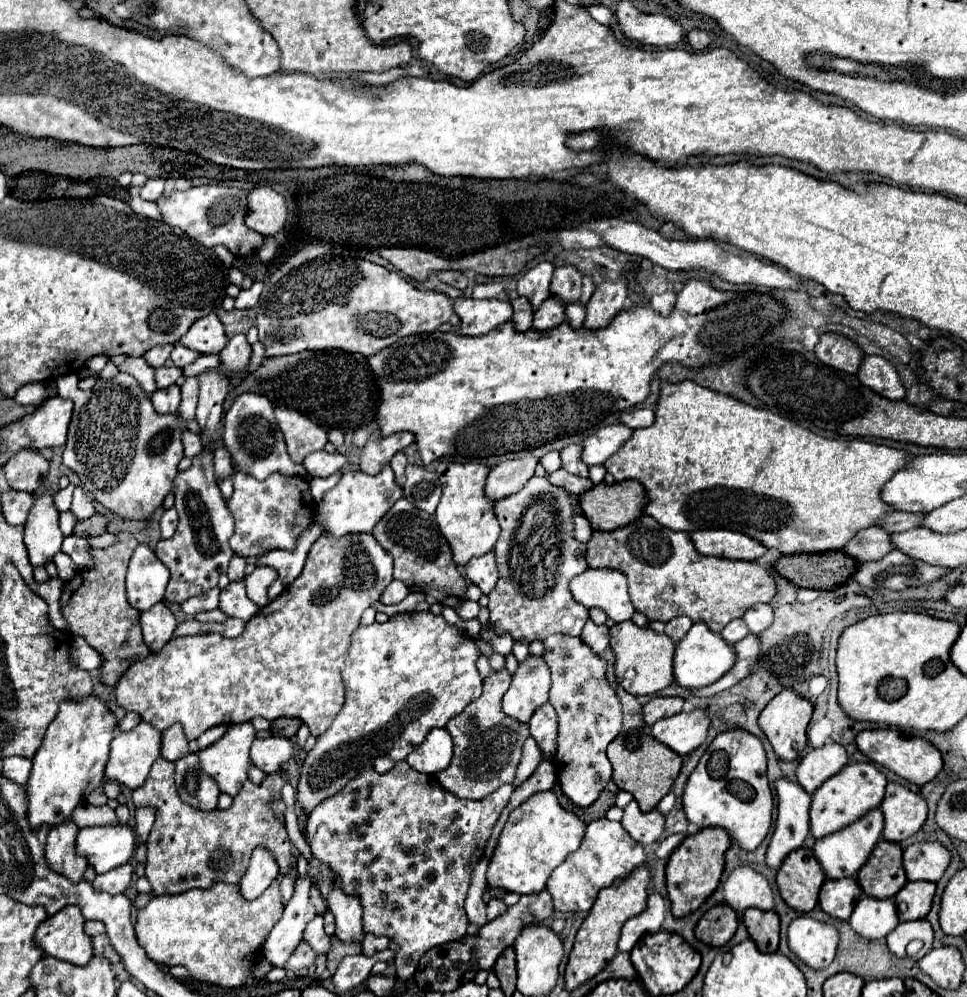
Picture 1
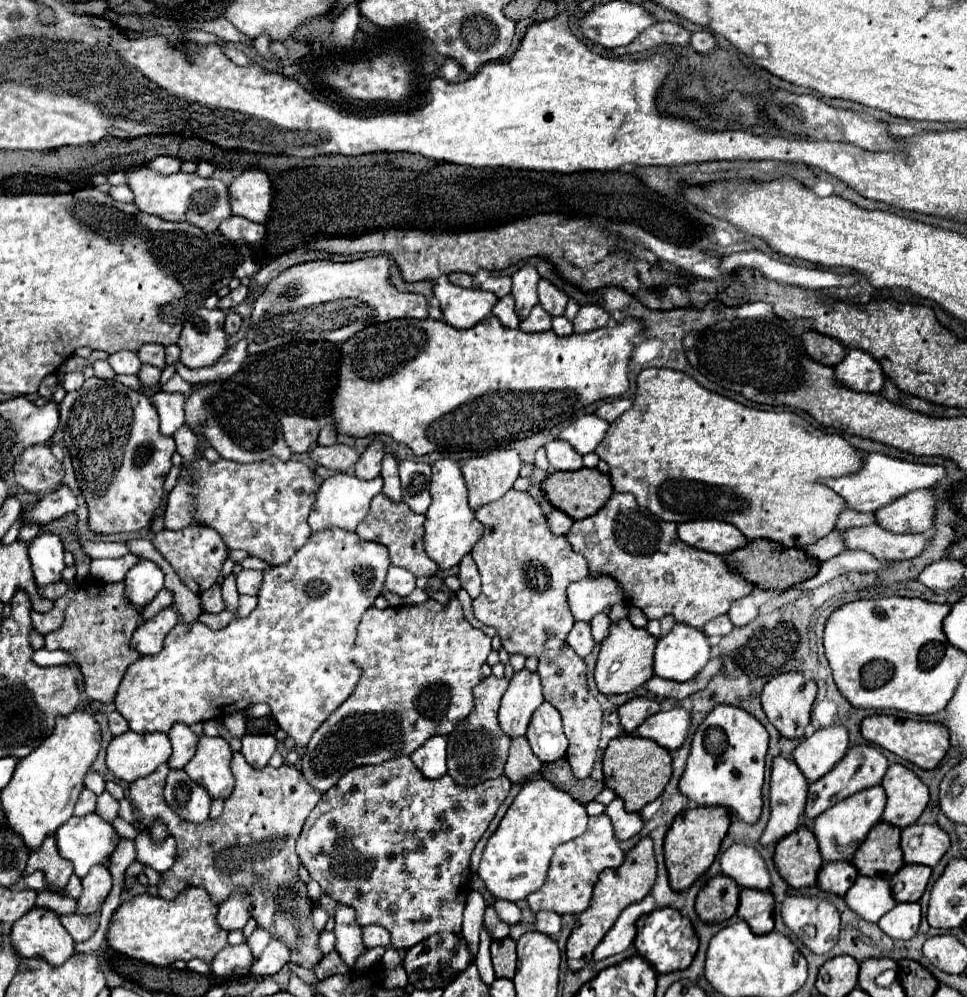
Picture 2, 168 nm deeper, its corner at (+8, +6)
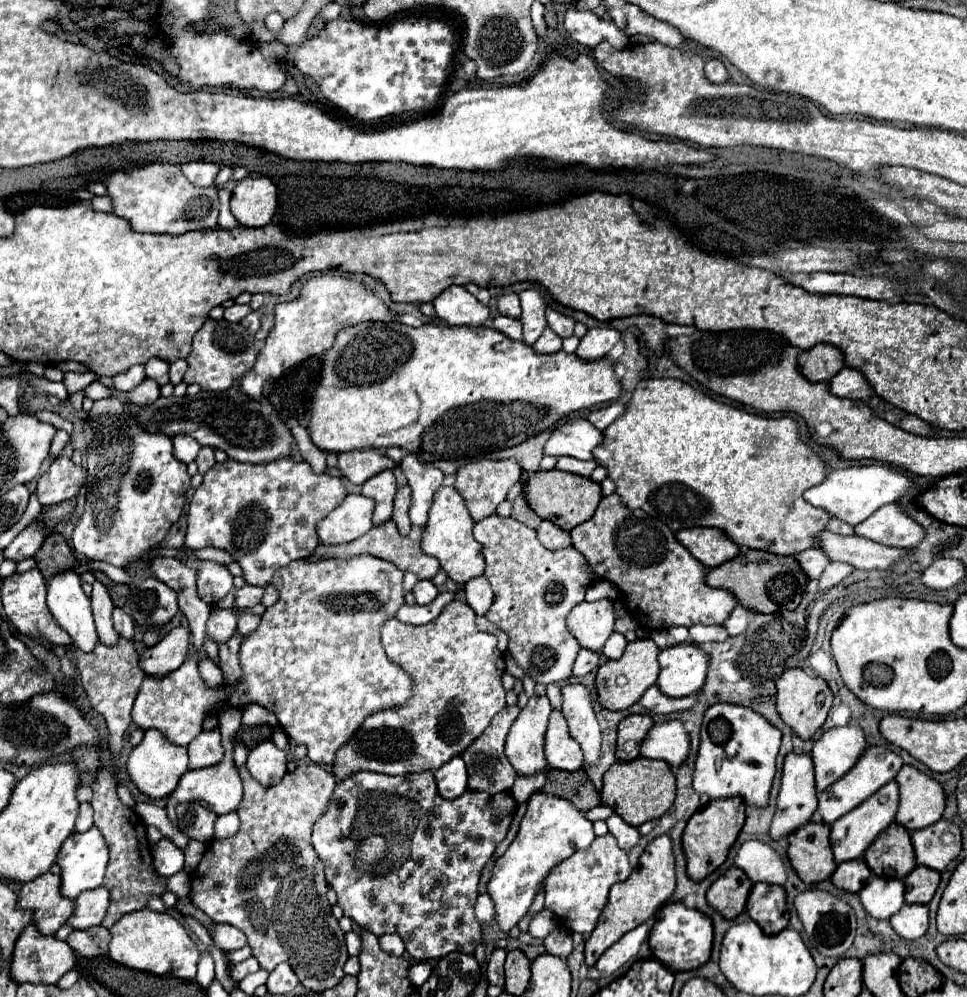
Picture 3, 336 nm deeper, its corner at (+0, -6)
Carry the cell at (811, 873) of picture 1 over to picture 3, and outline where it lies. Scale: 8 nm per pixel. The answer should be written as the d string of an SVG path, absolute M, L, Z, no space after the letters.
M812 823L788 835L788 859L804 883L818 883L838 867L830 849L830 825Z

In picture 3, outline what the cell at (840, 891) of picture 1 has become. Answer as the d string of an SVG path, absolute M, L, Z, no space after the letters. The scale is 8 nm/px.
M854 859L854 861L838 863L838 867L830 879L838 889L858 893L868 883L870 873L872 871L868 871L868 865L864 863L864 859Z

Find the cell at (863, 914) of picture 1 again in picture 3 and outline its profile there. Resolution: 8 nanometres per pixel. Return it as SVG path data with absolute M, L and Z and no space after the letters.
M872 875L858 895L864 909L874 919L890 919L904 905L904 881L896 877Z

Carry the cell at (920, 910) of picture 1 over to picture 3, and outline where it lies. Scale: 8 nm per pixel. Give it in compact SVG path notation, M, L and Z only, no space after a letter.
M916 867L904 877L906 883L906 903L928 903L940 883L940 873L930 867Z

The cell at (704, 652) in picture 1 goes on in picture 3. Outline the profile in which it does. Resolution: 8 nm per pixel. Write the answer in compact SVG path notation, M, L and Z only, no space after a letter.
M698 645L666 647L658 655L658 689L668 697L688 697L702 689L706 681L708 655Z

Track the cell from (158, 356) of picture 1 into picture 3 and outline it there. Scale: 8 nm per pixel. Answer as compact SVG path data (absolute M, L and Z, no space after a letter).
M154 357L144 365L144 371L146 371L148 379L154 379L158 385L166 385L168 383L168 367L170 367L170 363Z

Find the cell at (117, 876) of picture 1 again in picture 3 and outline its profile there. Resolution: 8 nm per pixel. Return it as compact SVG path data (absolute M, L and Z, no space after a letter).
M104 887L84 891L74 901L74 913L68 919L68 925L72 929L90 929L94 925L100 925L110 903L110 893Z

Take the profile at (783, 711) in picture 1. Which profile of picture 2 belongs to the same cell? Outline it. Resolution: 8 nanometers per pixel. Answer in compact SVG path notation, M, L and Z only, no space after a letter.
M782 673L772 677L762 689L762 709L768 721L778 729L784 739L802 739L804 727L810 723L810 709L816 697L816 683L806 681L802 673Z

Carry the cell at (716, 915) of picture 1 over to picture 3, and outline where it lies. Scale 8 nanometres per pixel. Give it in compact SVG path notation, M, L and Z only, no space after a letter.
M730 867L710 885L706 899L726 919L736 919L746 907L750 889L752 881L748 879L748 875L744 875L744 871L740 871L738 867Z

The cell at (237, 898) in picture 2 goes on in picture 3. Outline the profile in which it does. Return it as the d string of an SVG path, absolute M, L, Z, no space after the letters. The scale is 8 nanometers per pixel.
M218 923L214 925L212 933L210 933L214 945L222 951L234 951L234 949L242 949L246 945L246 935L232 927L232 925L224 925L224 923Z

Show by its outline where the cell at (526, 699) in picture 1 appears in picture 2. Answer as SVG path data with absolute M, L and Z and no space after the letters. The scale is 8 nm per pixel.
M528 669L516 671L510 679L506 695L500 701L498 721L506 735L518 737L526 733L534 709L544 701L538 673Z

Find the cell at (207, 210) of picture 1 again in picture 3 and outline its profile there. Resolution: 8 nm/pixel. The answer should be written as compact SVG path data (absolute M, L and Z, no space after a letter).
M156 161L134 169L120 169L112 171L112 175L104 175L102 183L114 205L112 213L126 219L134 231L180 235L186 231L216 227L220 207L216 187L192 185L180 171L180 165Z

